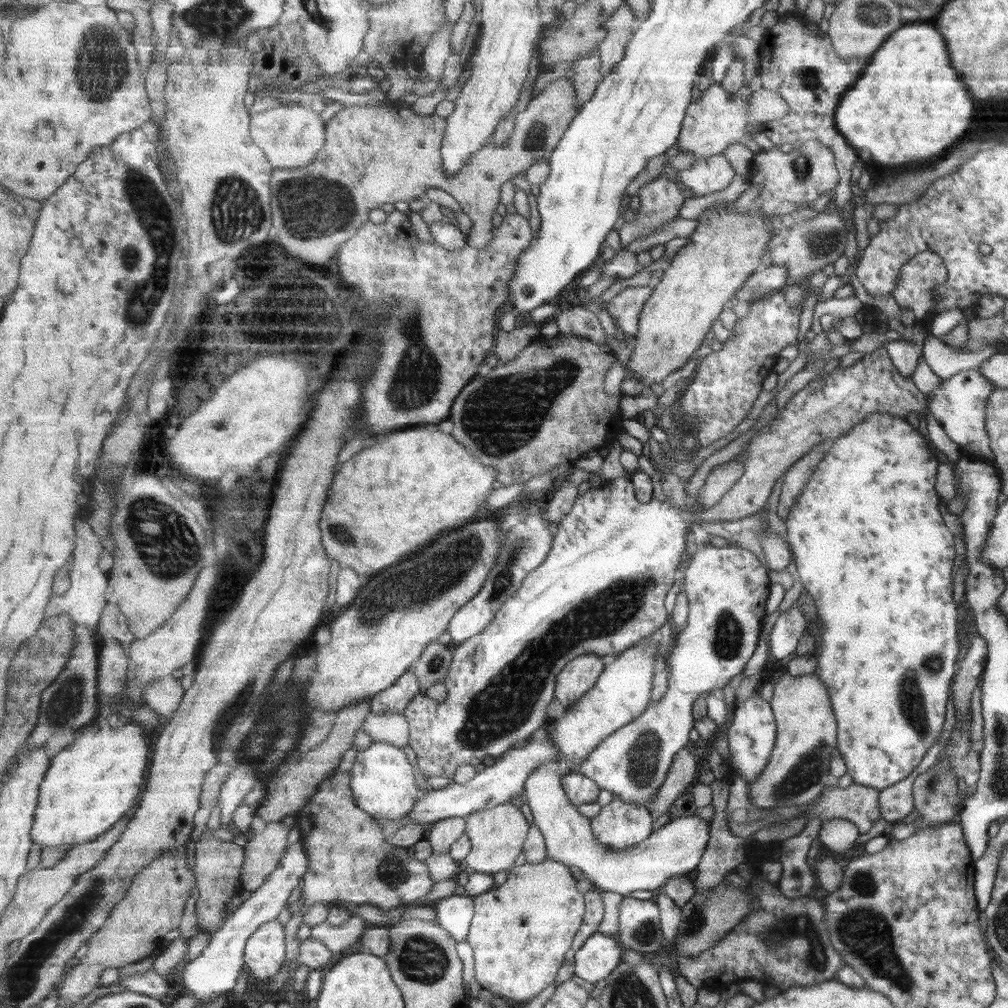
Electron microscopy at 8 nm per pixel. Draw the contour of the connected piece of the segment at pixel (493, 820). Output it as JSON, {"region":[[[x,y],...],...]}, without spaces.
{"region":[[[508,802],[495,808],[474,812],[467,817],[467,826],[465,834],[469,835],[473,846],[469,856],[462,863],[463,866],[469,866],[474,872],[497,874],[503,870],[509,872],[521,862],[523,844],[529,832],[529,822],[517,805]]]}

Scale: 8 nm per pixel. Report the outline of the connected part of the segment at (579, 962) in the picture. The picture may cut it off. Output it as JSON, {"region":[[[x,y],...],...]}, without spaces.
{"region":[[[597,932],[576,954],[576,975],[592,984],[606,980],[622,962],[623,947],[617,937]]]}

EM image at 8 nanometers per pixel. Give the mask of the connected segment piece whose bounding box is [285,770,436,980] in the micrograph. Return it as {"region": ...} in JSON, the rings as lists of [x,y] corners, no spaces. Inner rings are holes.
{"region":[[[333,771],[331,776],[323,781],[318,788],[318,791],[308,800],[308,803],[299,812],[294,814],[297,836],[302,837],[306,844],[306,852],[310,854],[309,870],[304,874],[302,889],[302,898],[304,906],[299,912],[292,915],[289,922],[286,924],[286,960],[288,980],[295,974],[300,965],[301,957],[301,942],[297,938],[297,929],[303,923],[303,915],[309,912],[309,908],[315,906],[317,902],[325,902],[328,906],[338,906],[343,908],[338,902],[351,902],[353,905],[369,904],[377,907],[385,912],[406,906],[421,900],[423,896],[427,896],[428,892],[436,883],[430,878],[430,870],[426,861],[414,860],[413,862],[407,854],[407,848],[395,846],[383,836],[383,830],[376,823],[374,817],[368,812],[365,812],[356,803],[354,792],[351,788],[350,771]]]}

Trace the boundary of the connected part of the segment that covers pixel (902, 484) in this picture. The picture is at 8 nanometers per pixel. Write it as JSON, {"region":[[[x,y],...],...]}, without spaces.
{"region":[[[874,412],[861,423],[853,425],[851,430],[837,437],[827,447],[827,453],[815,465],[803,491],[790,506],[784,525],[798,580],[813,599],[816,610],[821,646],[815,655],[817,665],[813,674],[819,677],[827,691],[827,698],[836,722],[837,751],[853,783],[880,790],[909,776],[915,770],[915,766],[921,762],[923,754],[937,741],[943,728],[947,689],[954,674],[955,658],[959,654],[957,635],[961,633],[957,630],[958,604],[955,604],[951,597],[952,584],[949,577],[955,557],[953,535],[945,527],[937,509],[941,499],[937,497],[934,490],[935,473],[939,464],[935,451],[918,430],[910,426],[906,418]]]}

